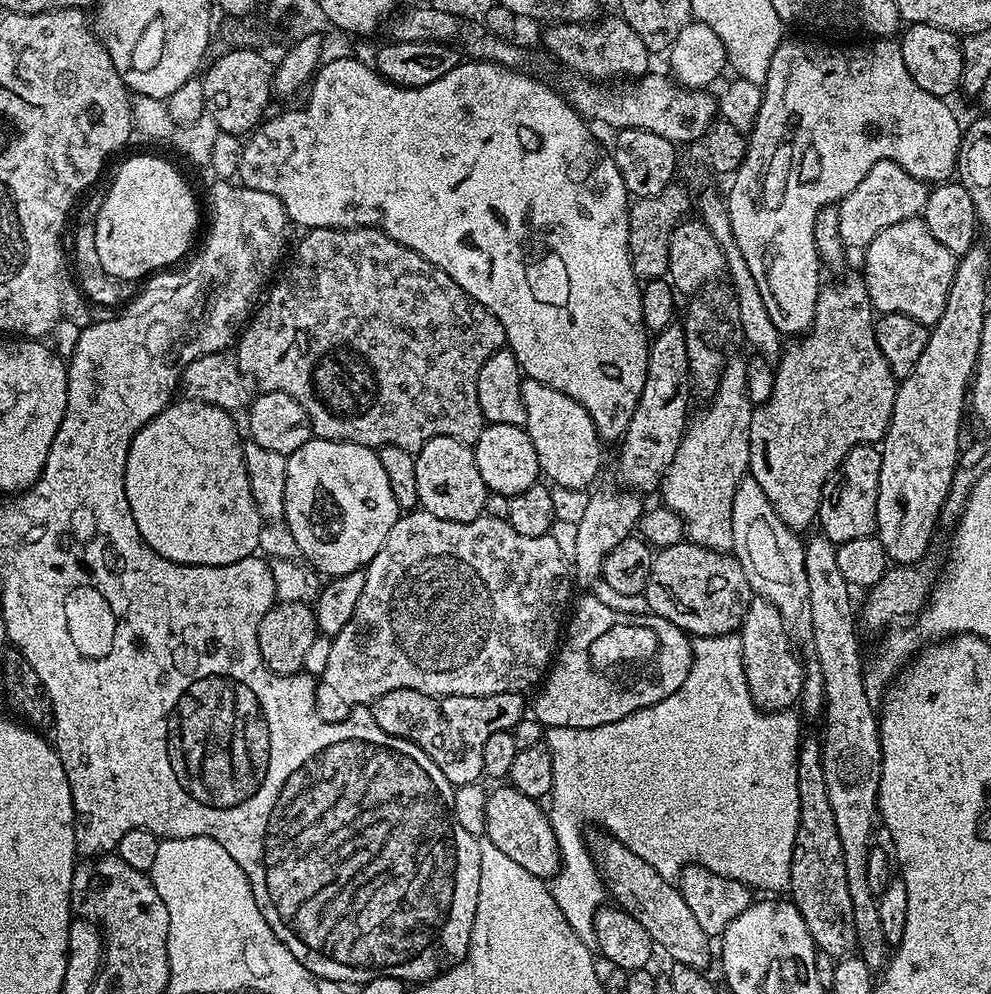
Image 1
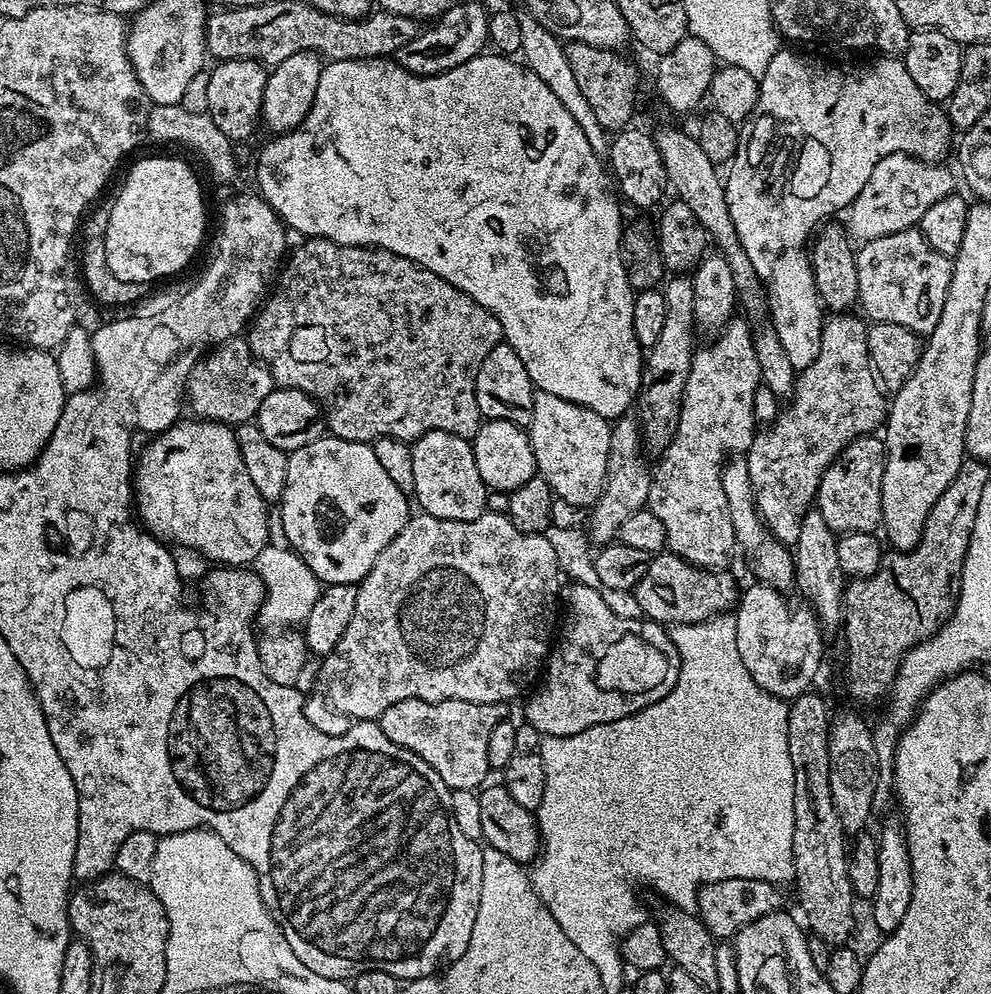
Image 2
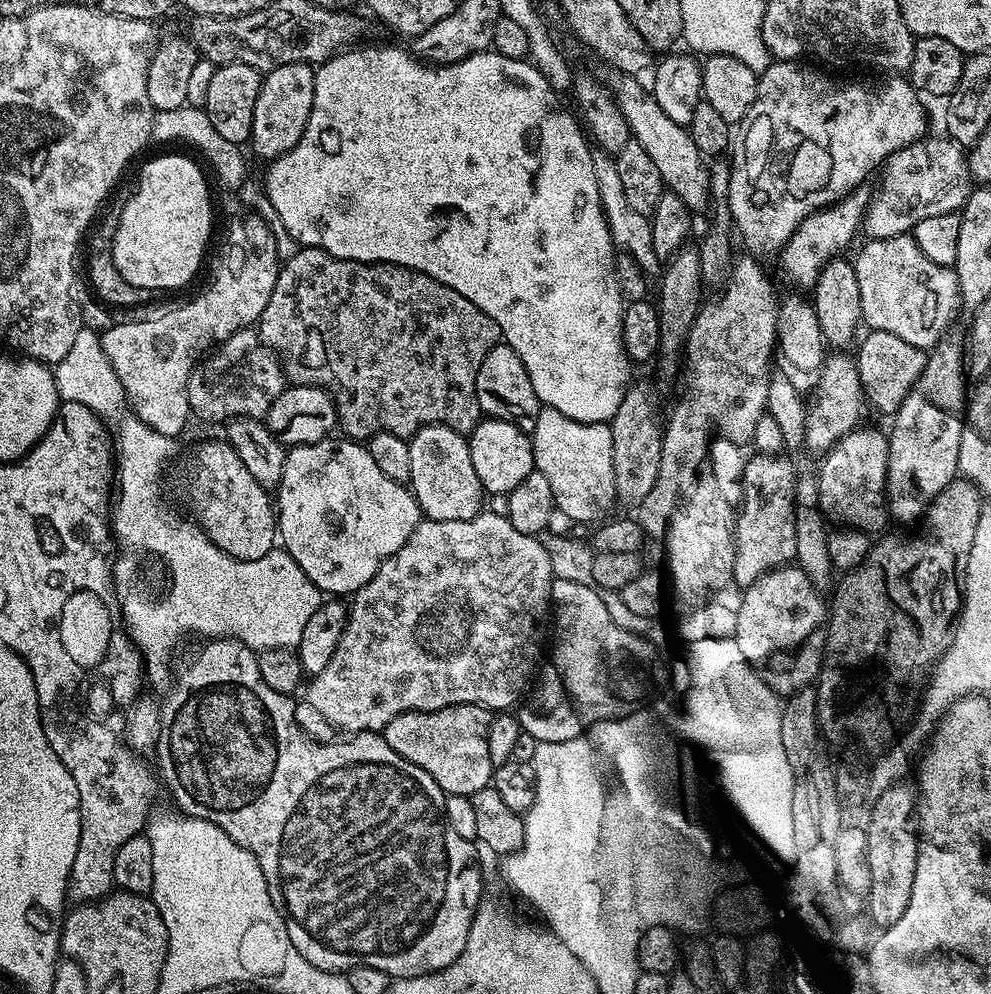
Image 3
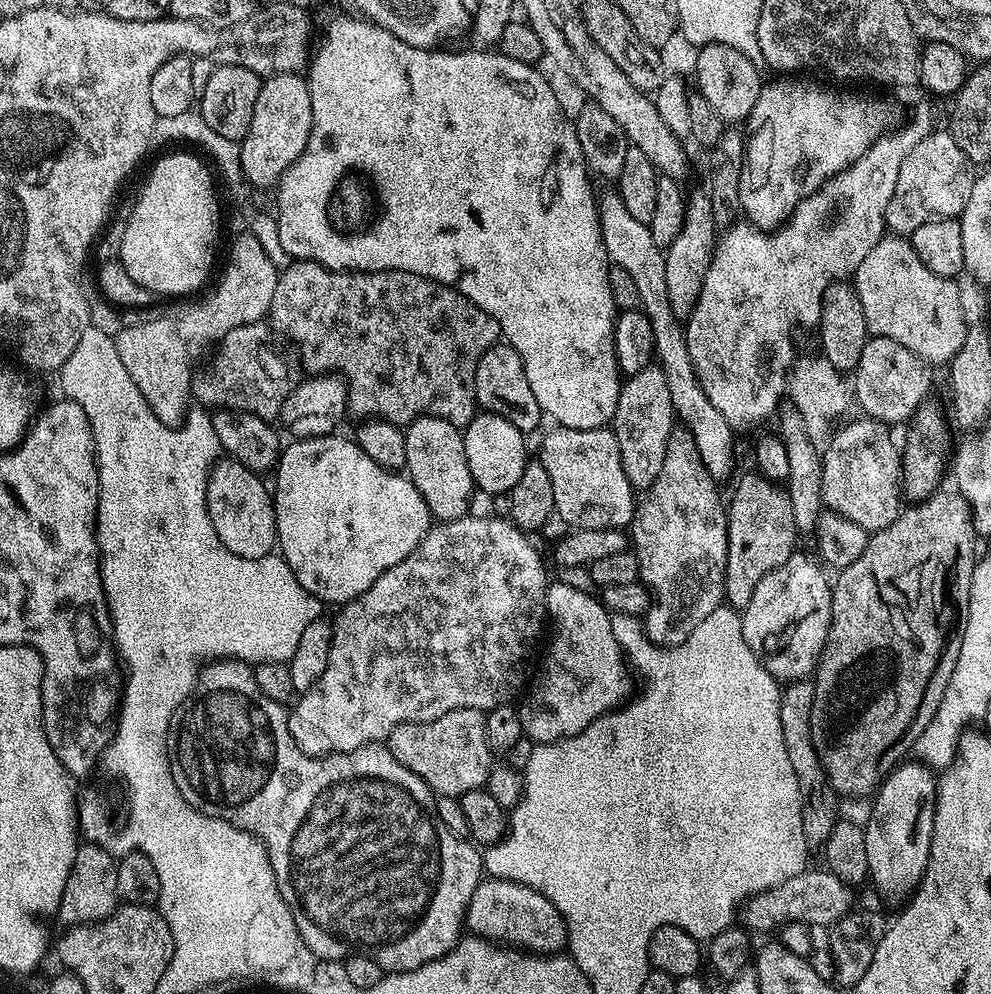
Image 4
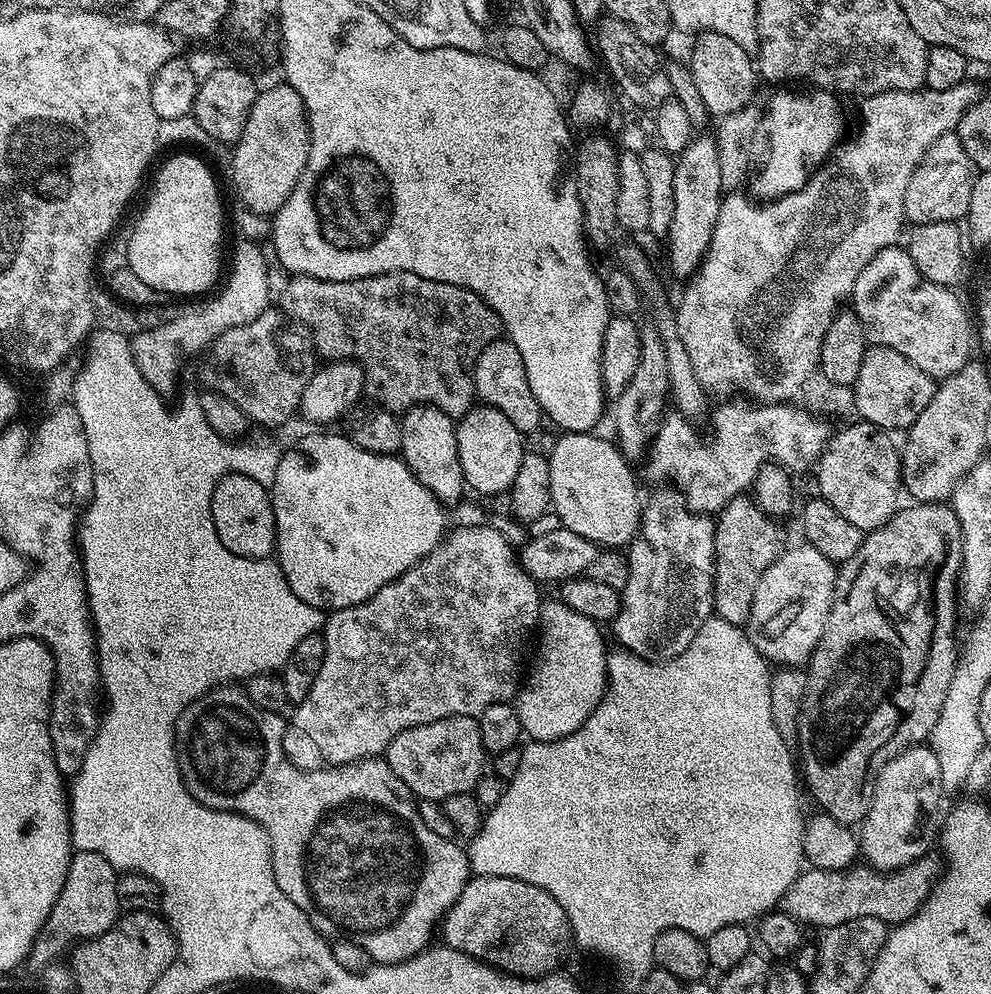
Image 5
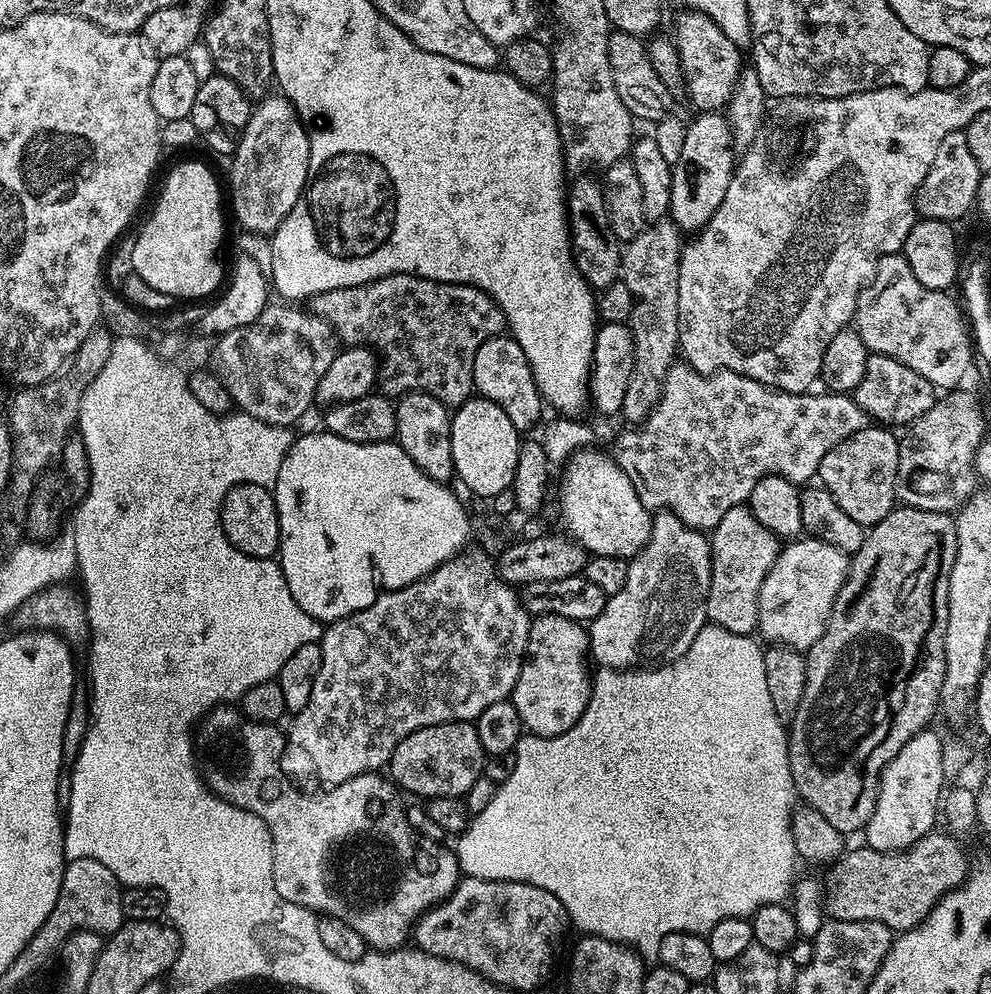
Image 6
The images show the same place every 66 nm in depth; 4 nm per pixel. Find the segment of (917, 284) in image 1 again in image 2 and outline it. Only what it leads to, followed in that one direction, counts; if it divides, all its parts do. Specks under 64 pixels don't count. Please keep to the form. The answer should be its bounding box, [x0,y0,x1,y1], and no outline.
[855,227,952,334]

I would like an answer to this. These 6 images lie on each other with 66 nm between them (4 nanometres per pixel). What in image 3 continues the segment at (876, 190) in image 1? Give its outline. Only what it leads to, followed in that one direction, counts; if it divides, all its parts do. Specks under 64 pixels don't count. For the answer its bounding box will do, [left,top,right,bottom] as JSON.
[862,136,972,240]

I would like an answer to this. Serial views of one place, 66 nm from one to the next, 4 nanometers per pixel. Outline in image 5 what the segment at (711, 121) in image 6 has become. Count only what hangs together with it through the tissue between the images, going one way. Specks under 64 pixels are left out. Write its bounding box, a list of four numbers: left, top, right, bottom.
[666,135,725,282]

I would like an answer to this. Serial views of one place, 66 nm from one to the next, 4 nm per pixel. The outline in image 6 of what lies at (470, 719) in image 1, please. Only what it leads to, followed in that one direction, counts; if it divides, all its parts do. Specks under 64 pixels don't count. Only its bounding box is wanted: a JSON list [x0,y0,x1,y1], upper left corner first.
[390,720,485,797]

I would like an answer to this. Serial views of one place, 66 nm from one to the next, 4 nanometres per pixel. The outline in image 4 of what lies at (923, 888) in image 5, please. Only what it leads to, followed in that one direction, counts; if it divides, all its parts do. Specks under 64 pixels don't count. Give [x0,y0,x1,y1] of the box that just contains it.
[742,870,853,934]

